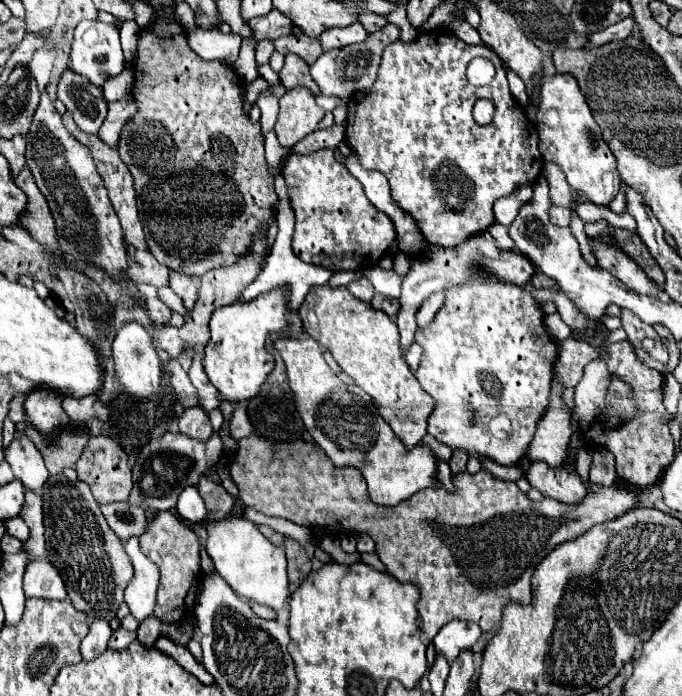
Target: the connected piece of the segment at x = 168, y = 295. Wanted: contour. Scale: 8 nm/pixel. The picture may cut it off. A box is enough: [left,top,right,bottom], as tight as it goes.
[158,286,186,316]

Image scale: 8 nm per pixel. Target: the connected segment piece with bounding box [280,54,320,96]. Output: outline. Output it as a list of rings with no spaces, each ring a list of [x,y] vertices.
[[[292,54],[286,56],[286,64],[284,64],[282,72],[280,72],[280,80],[282,80],[282,84],[284,84],[286,90],[308,88],[314,96],[320,94],[318,84],[310,76],[308,64],[304,64],[302,60],[298,60],[298,56],[292,56]]]

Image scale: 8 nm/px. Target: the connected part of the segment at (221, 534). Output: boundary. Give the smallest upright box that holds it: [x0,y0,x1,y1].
[206,516,288,612]

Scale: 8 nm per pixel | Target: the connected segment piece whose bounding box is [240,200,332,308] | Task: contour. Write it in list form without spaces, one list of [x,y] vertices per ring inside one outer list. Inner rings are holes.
[[[278,200],[276,206],[274,206],[274,218],[278,222],[278,236],[276,236],[276,242],[266,258],[266,264],[264,264],[264,270],[256,276],[256,280],[252,280],[240,294],[240,302],[250,302],[254,300],[256,296],[276,288],[276,286],[290,286],[292,292],[290,292],[290,308],[300,308],[306,294],[316,288],[316,286],[326,286],[332,272],[328,272],[326,268],[320,268],[320,266],[314,266],[314,264],[304,264],[292,250],[292,236],[294,236],[294,212],[292,212],[292,206],[288,200]]]

